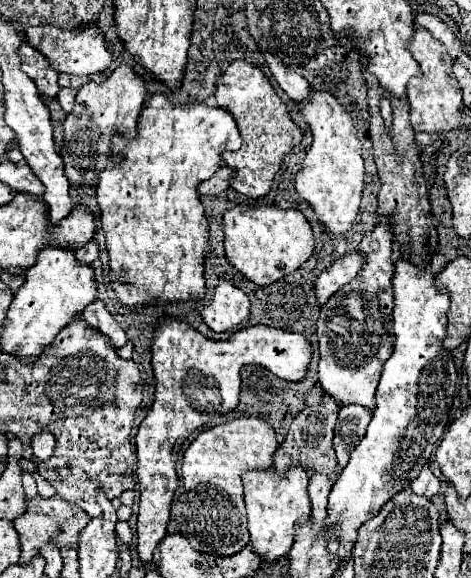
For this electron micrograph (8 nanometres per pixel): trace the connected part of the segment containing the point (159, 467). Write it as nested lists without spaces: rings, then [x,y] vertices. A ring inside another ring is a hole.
[[[163,316],[157,322],[151,346],[153,374],[157,380],[155,400],[141,422],[137,444],[137,478],[139,478],[139,516],[137,516],[137,552],[143,562],[153,560],[153,550],[167,534],[169,508],[177,490],[177,452],[195,428],[215,416],[235,410],[239,404],[239,370],[243,364],[263,364],[285,380],[301,380],[311,362],[311,344],[303,334],[285,332],[269,326],[249,326],[237,330],[227,340],[211,340],[191,324]]]

